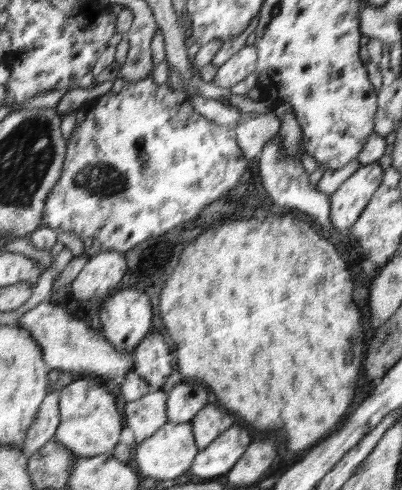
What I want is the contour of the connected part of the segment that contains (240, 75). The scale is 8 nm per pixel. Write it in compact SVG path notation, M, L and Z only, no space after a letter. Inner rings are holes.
M244 45L219 66L212 84L223 89L230 89L236 84L253 78L256 66L258 66L258 48L254 45Z

